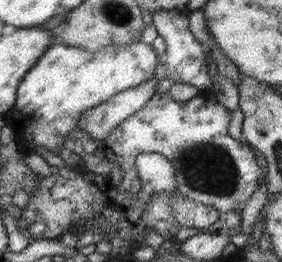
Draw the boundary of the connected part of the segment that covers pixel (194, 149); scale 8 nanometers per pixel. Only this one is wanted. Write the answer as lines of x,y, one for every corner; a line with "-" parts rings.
167,91
156,92
141,110
135,112
135,115
127,118
127,120
123,120
122,124
115,127
115,130
112,130
104,138
105,154
121,169
123,179
120,186
125,190
135,193
142,189
142,182
136,167
136,156
143,153
159,153
170,160
170,163
174,166
177,192
199,204
207,204
218,212
218,219
209,227
198,229
181,226
174,217
174,208
170,203
170,196
164,192
151,195
151,200
144,208
142,219
150,228
161,234
165,240
180,244
199,233
222,232
241,226
241,212
253,192
257,190
257,184
264,175
261,166
255,161
255,153
251,151
251,146
247,142
243,143
241,140
232,138
227,133
229,122
229,110
219,102
217,103
215,96
207,98
201,92
195,98
181,102
169,97

